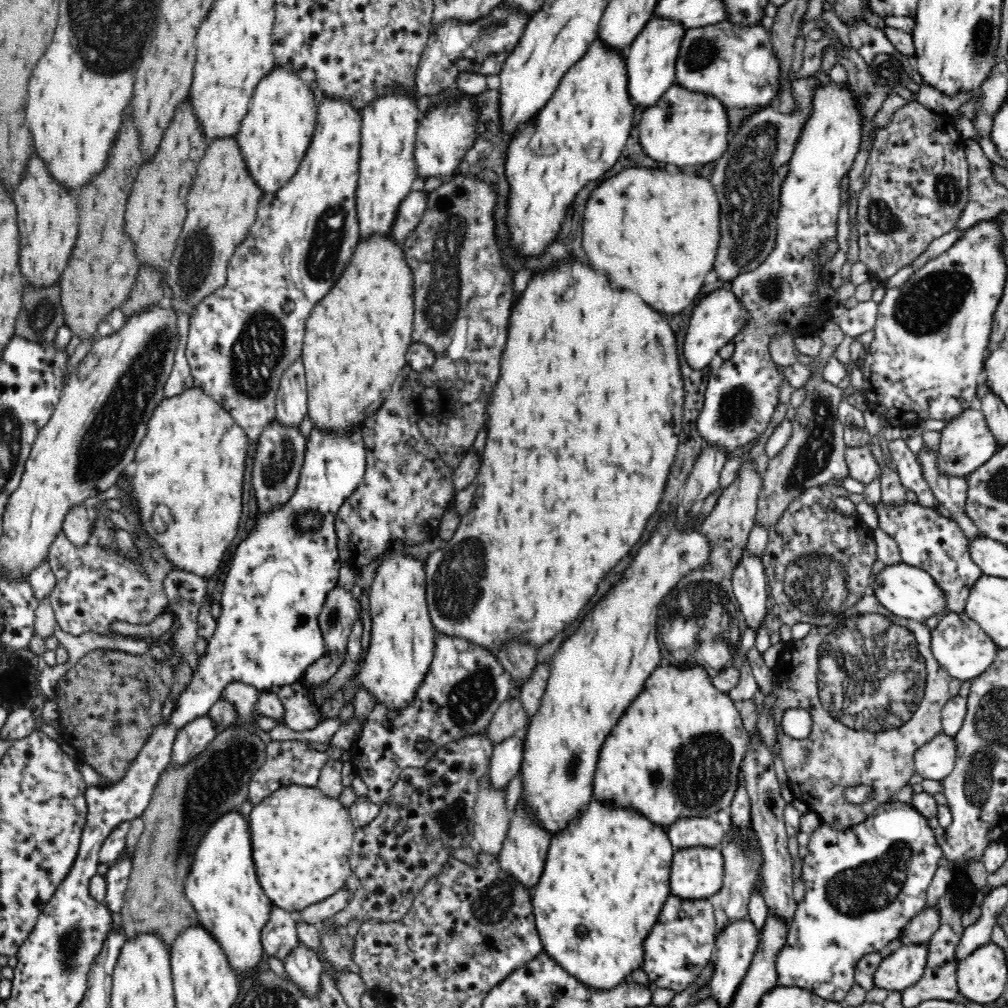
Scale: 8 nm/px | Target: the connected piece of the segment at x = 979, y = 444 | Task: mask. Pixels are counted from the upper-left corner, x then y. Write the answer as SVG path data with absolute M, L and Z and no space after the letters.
M964 410L953 420L948 421L942 430L938 465L940 471L956 476L969 475L983 466L999 450L998 439L988 427L986 418L981 410Z

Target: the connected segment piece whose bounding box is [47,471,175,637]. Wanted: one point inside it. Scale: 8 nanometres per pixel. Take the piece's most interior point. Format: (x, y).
(95, 586)

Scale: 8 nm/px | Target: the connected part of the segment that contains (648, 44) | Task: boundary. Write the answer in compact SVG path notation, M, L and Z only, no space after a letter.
M655 12L625 51L628 93L640 106L652 106L675 83L675 66L687 28L676 19Z

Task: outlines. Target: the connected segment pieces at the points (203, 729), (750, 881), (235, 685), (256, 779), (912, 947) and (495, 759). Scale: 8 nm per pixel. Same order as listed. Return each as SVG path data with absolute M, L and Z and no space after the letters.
M208 713L196 717L178 732L174 740L171 760L176 763L185 763L188 759L197 757L218 731L218 724Z
M731 821L719 844L725 862L725 874L722 887L709 899L715 911L717 934L720 934L726 926L730 926L730 923L740 918L749 917L748 903L751 891L759 880L759 873L764 860L759 839L756 837L748 839L738 837L740 830L742 827L738 827L734 821Z
M240 681L228 683L223 690L223 697L236 705L238 709L238 724L248 726L256 724L257 718L253 713L254 703L257 699L257 689L250 684Z
M271 740L267 744L267 755L263 765L252 775L249 784L250 801L259 803L265 796L287 784L316 786L321 768L328 762L330 752L310 747L312 741L298 740Z
M930 941L926 944L902 944L896 952L884 957L874 974L875 986L891 992L903 991L916 984L926 970L930 946Z
M516 732L493 747L488 770L492 783L496 787L500 785L506 787L510 778L520 770L524 754L524 739L523 732Z

